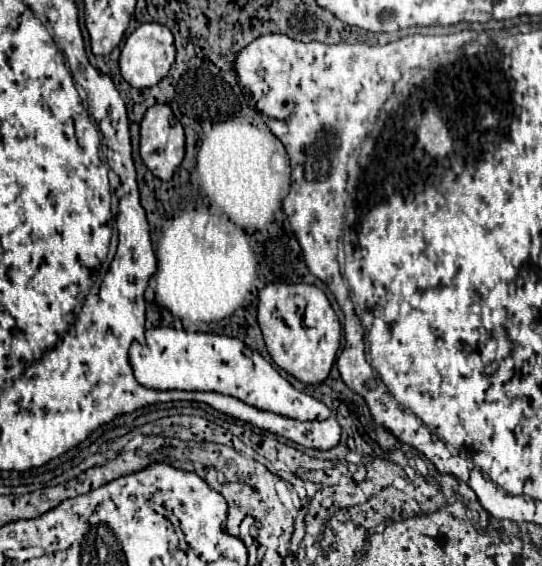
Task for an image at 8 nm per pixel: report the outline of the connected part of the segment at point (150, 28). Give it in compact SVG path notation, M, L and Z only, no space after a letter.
M147 22L141 24L137 30L133 30L123 48L121 48L121 56L119 56L119 68L121 68L121 76L125 82L129 82L135 88L151 88L155 86L161 78L167 76L171 64L175 62L175 44L173 44L173 34L167 26L157 24L157 22Z

